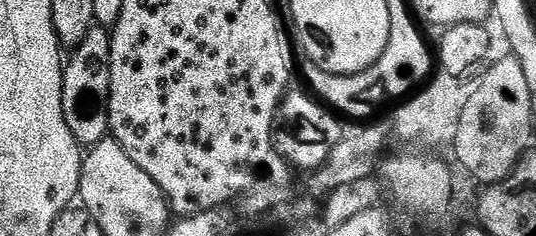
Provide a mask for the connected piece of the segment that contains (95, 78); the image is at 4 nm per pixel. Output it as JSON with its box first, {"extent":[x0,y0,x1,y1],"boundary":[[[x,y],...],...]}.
{"extent":[61,24,111,147],"boundary":[[[94,24],[89,35],[70,50],[69,60],[63,67],[61,107],[69,131],[79,140],[80,146],[90,147],[108,136],[109,67],[111,66],[111,34],[108,26]]]}

